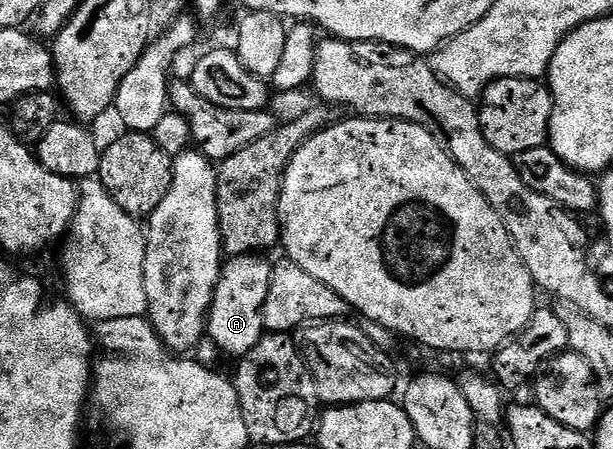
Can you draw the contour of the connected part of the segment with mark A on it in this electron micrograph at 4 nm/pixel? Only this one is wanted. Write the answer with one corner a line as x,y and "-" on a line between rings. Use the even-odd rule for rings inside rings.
247,255
244,257
231,257
222,266
222,278
214,292
214,302
210,308
208,318
208,337
214,340
226,353
231,353
234,359
241,359
260,339
264,336
262,323
262,308
268,299
268,291
274,275
274,265
266,262
267,258
262,255

